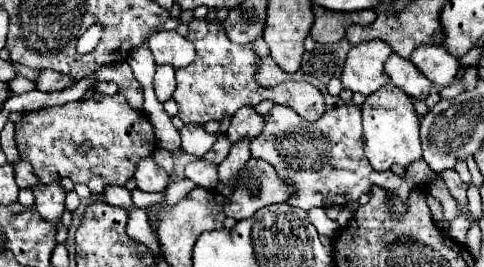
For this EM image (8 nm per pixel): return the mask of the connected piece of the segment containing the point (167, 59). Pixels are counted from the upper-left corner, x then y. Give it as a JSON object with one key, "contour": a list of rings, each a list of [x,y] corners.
{"contour":[[[174,29],[156,31],[148,39],[148,47],[158,65],[170,63],[176,69],[180,69],[184,65],[190,65],[196,59],[196,49],[192,47],[192,43],[188,43],[188,39]]]}

